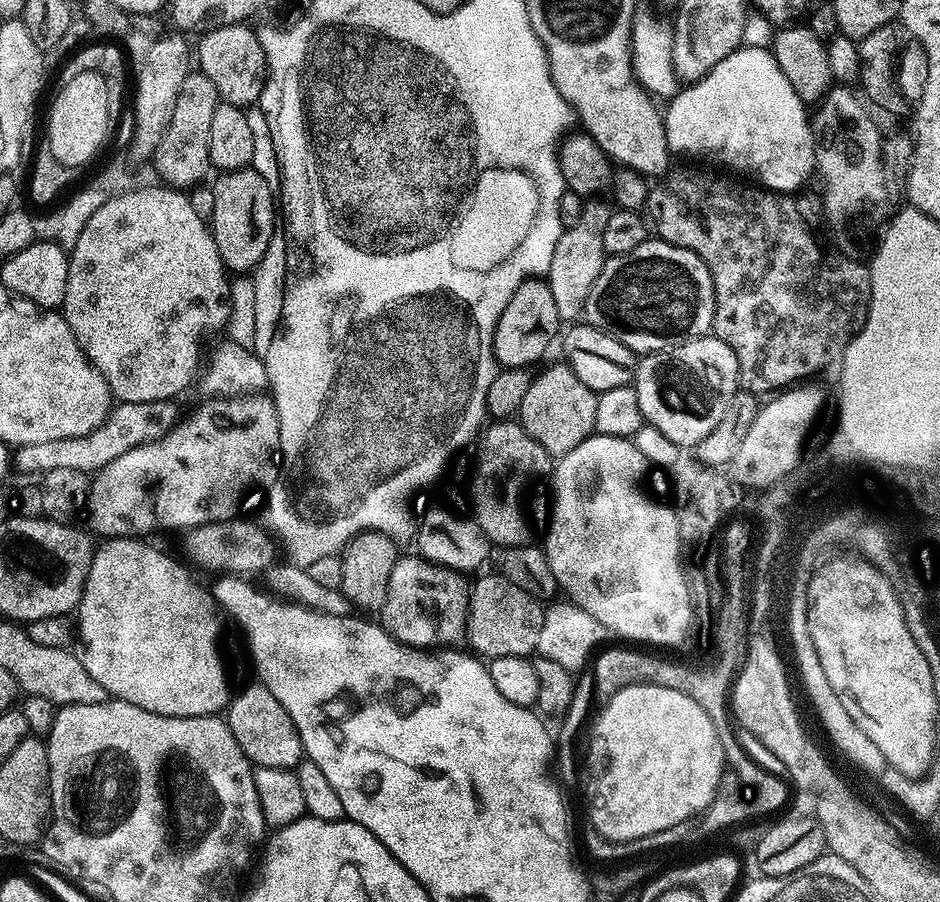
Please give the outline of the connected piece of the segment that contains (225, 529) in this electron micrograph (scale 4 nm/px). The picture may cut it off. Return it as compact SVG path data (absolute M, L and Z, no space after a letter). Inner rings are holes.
M243 518L218 522L217 524L203 524L191 529L185 536L188 537L184 540L184 548L188 551L189 558L198 567L205 568L208 572L216 572L215 574L250 574L246 572L258 572L262 568L268 570L273 567L272 559L275 558L276 552L278 556L277 547L263 527L259 523L251 524L250 521L243 520Z

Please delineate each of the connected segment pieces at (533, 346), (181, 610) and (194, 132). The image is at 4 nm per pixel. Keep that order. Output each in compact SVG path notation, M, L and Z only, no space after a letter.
M521 279L505 299L492 343L497 365L524 368L527 364L534 363L547 350L548 343L556 336L556 331L558 331L557 336L561 331L562 319L559 316L558 307L554 304L554 294L551 293L547 279L532 279Z
M108 538L104 544L92 553L92 565L88 571L88 577L82 590L82 598L78 609L78 644L84 647L84 652L79 653L81 662L86 666L86 674L98 682L108 691L109 697L125 700L139 708L150 710L154 714L163 716L215 716L223 713L230 703L230 691L228 692L228 676L224 673L224 660L220 657L220 616L216 597L208 592L175 560L167 556L160 548L155 548L144 538Z
M199 70L189 71L186 82L182 82L182 90L178 90L178 102L174 102L174 114L170 114L170 122L162 134L162 142L158 142L156 147L154 165L156 164L156 172L164 179L161 181L165 185L177 190L192 190L210 172L208 135L217 103L214 82L210 82L210 78L206 78Z

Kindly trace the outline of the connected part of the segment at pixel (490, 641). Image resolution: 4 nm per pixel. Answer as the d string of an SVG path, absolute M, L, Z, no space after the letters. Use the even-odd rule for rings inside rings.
M493 574L484 576L471 585L468 593L467 643L480 658L531 657L538 646L538 633L542 631L545 605L535 600L526 590L514 586L506 577Z

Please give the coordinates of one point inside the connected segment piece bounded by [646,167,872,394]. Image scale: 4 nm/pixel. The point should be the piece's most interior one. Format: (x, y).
(788, 307)

